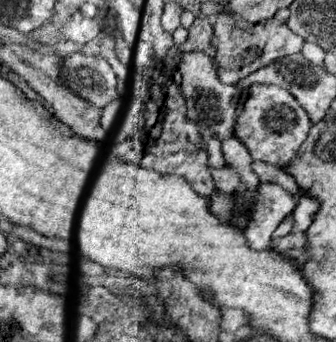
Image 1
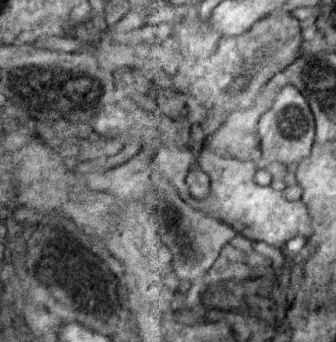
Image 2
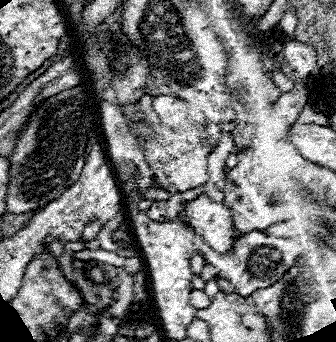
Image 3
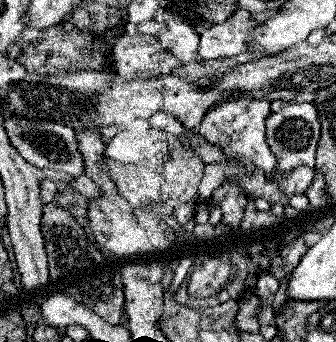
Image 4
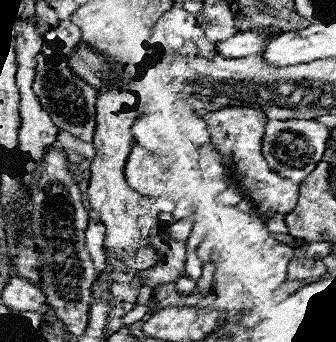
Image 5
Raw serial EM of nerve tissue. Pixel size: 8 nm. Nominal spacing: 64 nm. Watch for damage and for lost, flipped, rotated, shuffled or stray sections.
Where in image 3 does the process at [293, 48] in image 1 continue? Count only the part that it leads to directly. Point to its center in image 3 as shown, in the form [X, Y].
[260, 192]

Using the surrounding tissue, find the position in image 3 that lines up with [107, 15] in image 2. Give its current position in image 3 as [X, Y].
[260, 38]

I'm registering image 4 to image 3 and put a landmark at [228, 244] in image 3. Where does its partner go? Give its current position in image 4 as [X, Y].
[264, 160]

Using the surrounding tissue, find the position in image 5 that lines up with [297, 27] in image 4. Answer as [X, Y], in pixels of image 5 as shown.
[335, 43]

